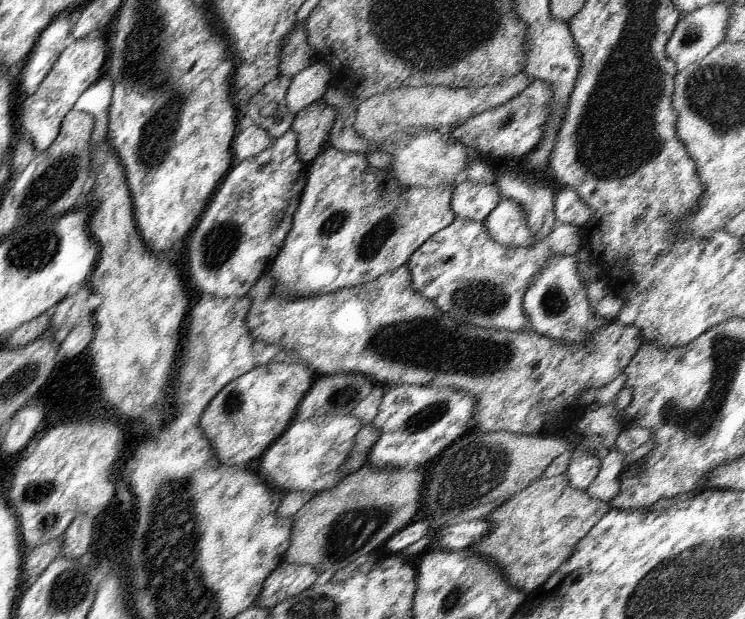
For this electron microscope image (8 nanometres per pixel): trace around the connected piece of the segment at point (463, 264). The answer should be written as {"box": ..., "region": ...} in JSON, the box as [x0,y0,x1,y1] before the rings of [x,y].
{"box":[405,218,579,332],"region":[[[455,218],[419,244],[405,265],[411,288],[435,304],[440,314],[453,316],[456,324],[517,332],[524,330],[521,302],[531,276],[539,274],[551,252],[575,255],[579,244],[579,230],[572,224],[555,223],[545,240],[529,247],[506,247],[489,236],[482,222]]]}

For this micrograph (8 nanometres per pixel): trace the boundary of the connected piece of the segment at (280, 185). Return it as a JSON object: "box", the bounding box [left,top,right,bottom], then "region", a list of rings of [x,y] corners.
{"box":[187,129,307,297],"region":[[[287,129],[286,133],[275,140],[259,154],[246,158],[241,162],[234,162],[227,174],[220,180],[211,202],[201,212],[195,228],[189,232],[189,252],[187,252],[187,266],[193,284],[201,294],[217,297],[237,297],[246,295],[259,277],[267,272],[287,232],[289,222],[293,222],[293,215],[297,208],[301,188],[307,182],[307,166],[297,154],[295,132]]]}

